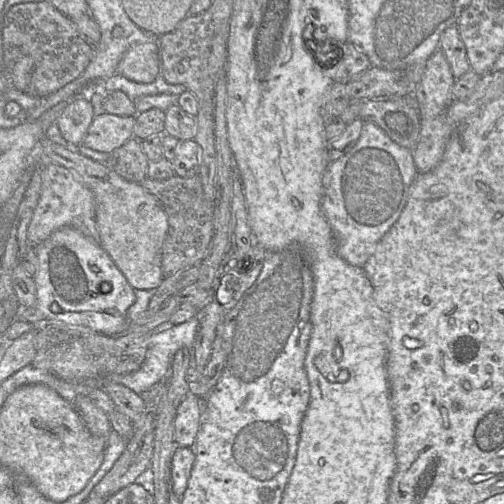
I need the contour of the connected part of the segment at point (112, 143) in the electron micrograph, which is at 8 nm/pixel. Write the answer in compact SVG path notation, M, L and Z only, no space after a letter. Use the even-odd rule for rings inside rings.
M96 115L81 145L98 152L112 153L134 137L134 126L134 116Z

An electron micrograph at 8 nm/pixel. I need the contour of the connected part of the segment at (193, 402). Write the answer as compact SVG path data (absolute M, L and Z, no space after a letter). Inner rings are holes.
M188 393L178 406L174 419L174 442L176 446L193 448L200 429L203 401Z

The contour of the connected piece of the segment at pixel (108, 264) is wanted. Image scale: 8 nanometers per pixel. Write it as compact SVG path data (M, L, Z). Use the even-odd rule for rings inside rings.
M63 227L54 231L35 247L38 259L34 276L37 300L34 306L20 307L18 318L34 325L62 323L69 326L82 326L103 335L118 335L125 331L129 322L128 308L135 302L134 289L100 243L75 228Z

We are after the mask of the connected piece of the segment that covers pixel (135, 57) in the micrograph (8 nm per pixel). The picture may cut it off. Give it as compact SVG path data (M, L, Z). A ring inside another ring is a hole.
M158 38L130 48L119 62L116 73L137 83L152 83L161 75Z

